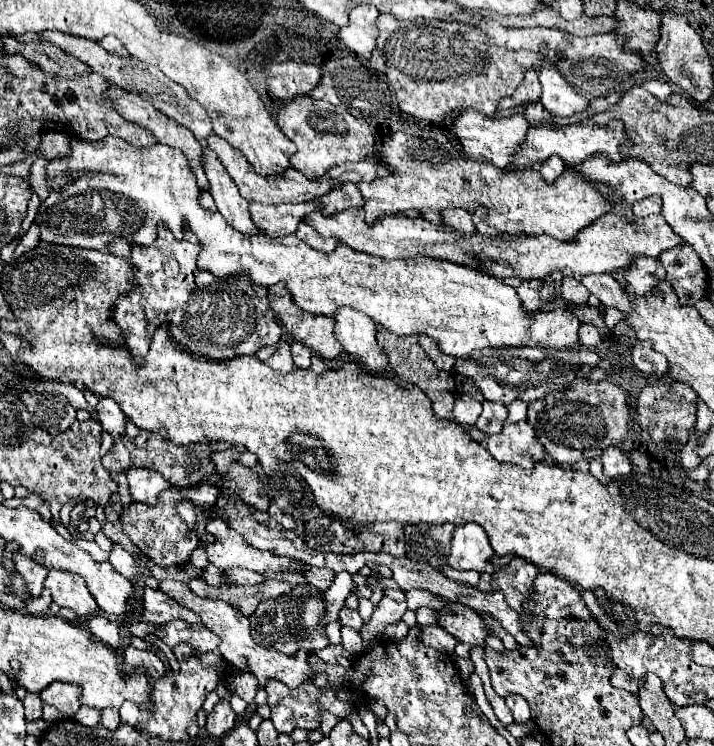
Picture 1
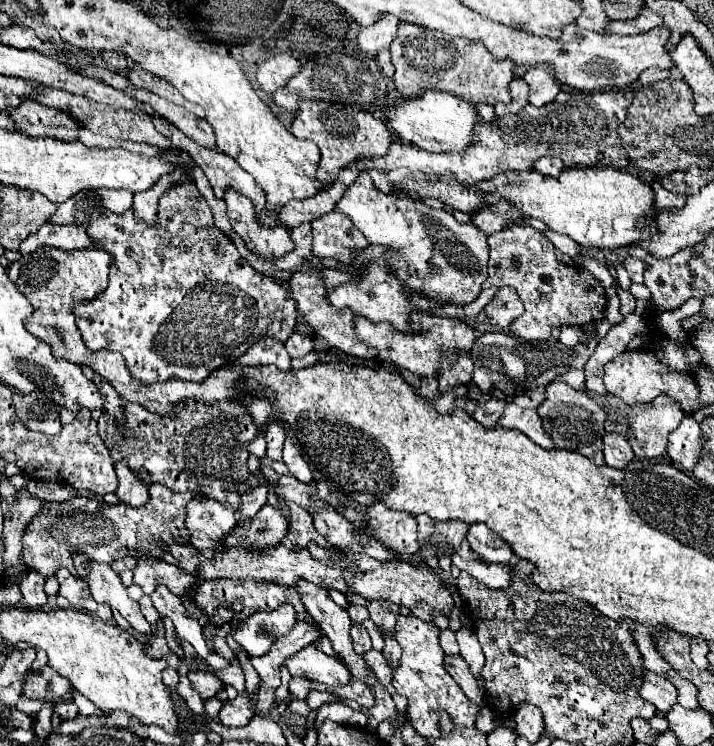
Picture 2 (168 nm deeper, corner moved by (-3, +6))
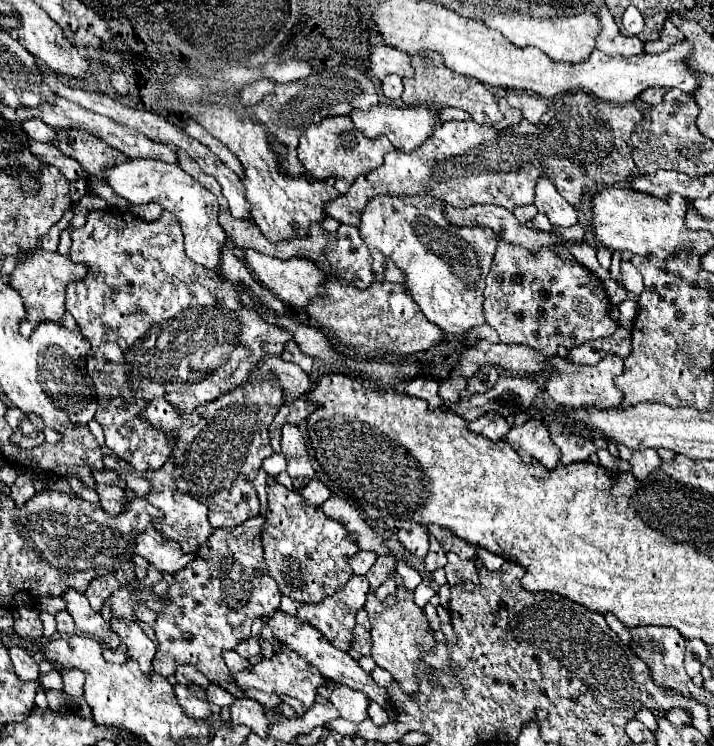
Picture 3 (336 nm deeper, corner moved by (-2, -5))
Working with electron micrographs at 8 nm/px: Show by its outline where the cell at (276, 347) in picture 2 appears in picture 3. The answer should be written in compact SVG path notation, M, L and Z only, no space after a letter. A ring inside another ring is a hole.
M275 378L273 382L249 380L213 402L197 406L189 414L183 410L179 412L177 406L167 404L165 400L153 400L139 416L153 428L161 428L163 434L173 438L173 456L159 470L143 474L143 478L151 482L151 492L159 492L165 486L189 492L195 500L201 500L207 504L207 508L211 508L213 528L235 528L237 524L257 516L259 500L253 480L263 458L273 454L269 444L269 426L281 404L283 390ZM217 412L221 412L225 418L221 424ZM175 466L185 466L187 470Z

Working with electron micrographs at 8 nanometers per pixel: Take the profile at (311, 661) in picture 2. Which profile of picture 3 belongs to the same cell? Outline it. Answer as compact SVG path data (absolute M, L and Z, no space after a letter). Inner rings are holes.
M329 678L323 680L323 686L329 690L329 700L341 712L341 718L349 722L363 722L367 718L369 698L363 692L353 692L351 688L345 688Z

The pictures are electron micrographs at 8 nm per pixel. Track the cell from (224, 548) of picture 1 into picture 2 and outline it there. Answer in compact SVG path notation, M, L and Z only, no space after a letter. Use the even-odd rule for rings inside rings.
M194 497L186 507L186 529L190 533L190 545L212 559L226 549L220 539L234 529L234 509L224 507L216 499Z

